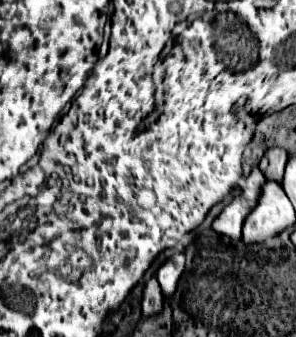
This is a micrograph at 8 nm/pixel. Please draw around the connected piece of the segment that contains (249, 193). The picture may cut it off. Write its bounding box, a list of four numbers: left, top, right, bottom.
[212,168,266,240]

